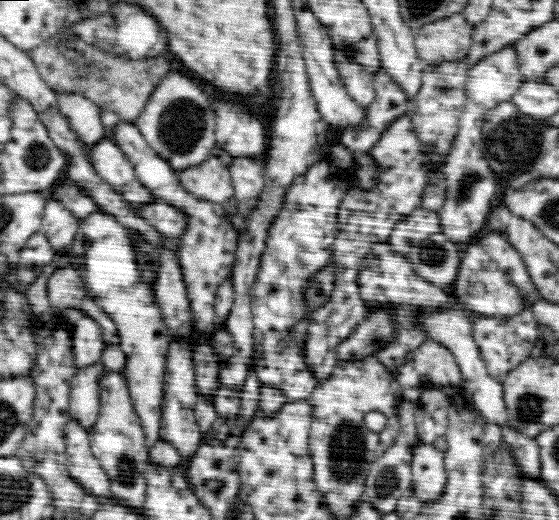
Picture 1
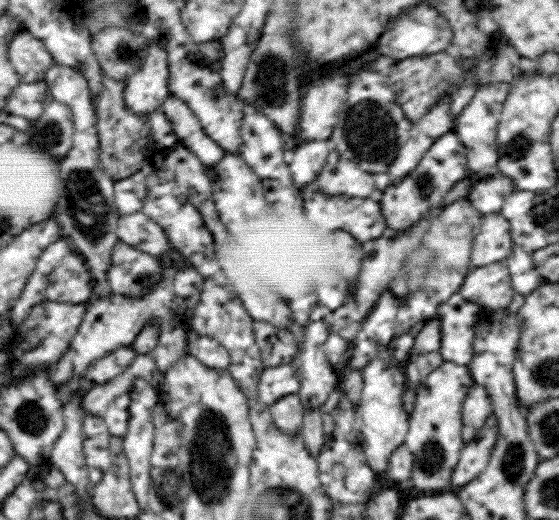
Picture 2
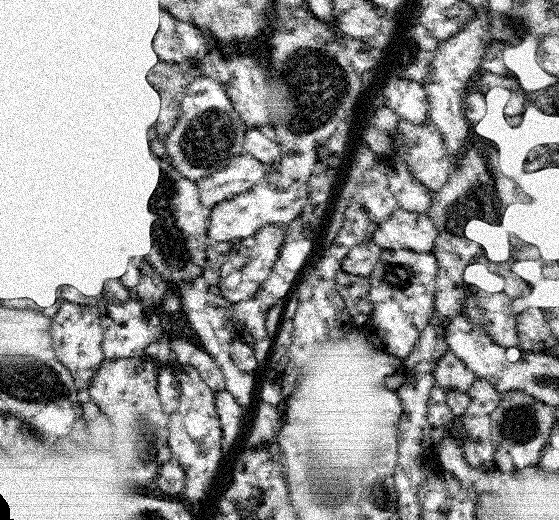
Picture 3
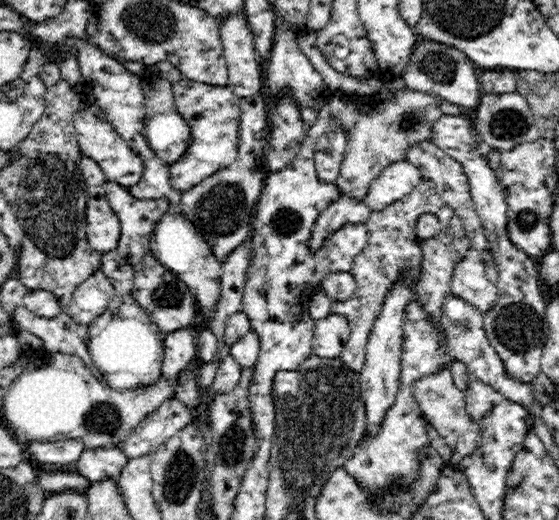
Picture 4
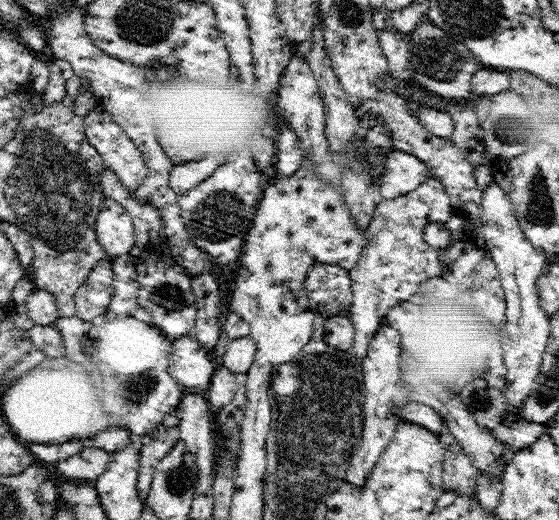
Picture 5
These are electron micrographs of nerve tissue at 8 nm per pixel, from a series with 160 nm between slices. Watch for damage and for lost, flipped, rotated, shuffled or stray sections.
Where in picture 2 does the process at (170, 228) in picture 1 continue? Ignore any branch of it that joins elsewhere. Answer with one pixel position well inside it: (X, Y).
(362, 218)

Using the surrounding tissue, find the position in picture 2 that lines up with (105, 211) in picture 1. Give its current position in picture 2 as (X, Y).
(453, 211)

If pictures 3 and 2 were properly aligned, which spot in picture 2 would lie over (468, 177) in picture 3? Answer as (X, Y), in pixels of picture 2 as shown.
(78, 181)

